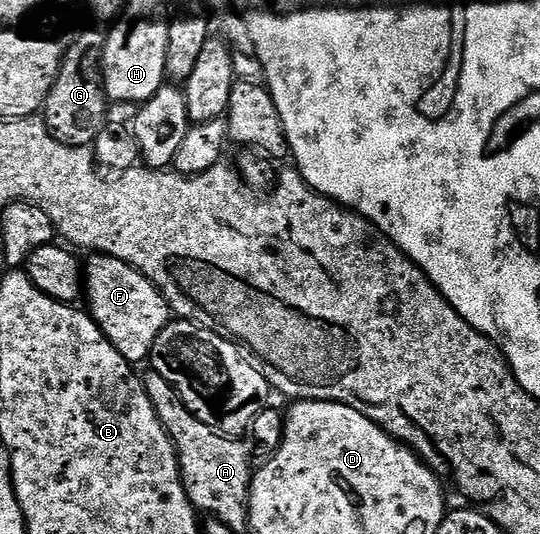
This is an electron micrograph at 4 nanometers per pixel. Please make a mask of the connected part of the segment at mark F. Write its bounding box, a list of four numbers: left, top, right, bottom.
[84,255,172,363]

